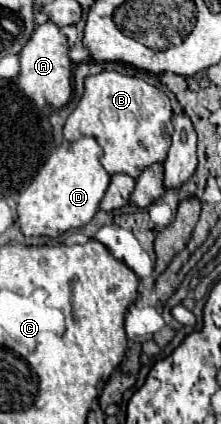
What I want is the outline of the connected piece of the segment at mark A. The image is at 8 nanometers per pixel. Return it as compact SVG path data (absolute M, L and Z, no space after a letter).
M45 22L35 28L27 44L23 46L19 54L19 76L17 76L17 86L19 90L33 100L37 106L49 104L51 108L59 110L61 106L67 104L71 98L71 70L73 62L67 56L67 38L59 32L59 28L53 22Z

